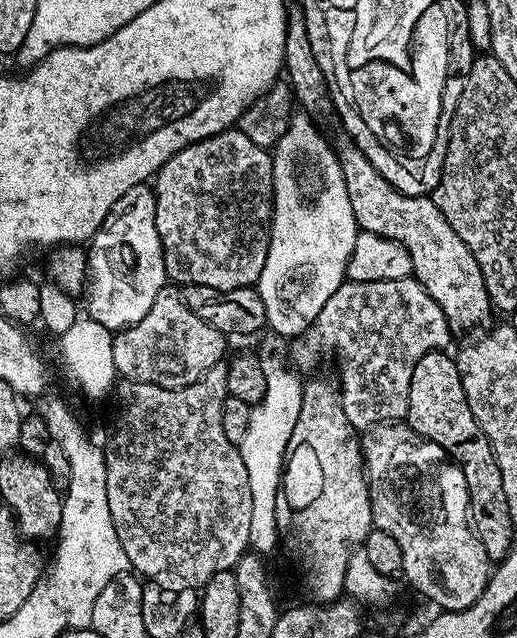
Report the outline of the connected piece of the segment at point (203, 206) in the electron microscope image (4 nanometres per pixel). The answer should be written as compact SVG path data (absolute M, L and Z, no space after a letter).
M232 128L181 148L154 175L155 227L161 240L165 272L172 283L214 290L236 290L258 283L261 268L265 268L275 196L271 155L270 149L258 147L238 128Z

